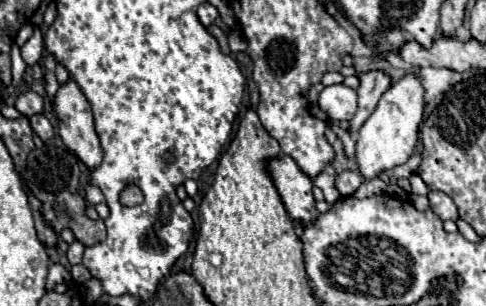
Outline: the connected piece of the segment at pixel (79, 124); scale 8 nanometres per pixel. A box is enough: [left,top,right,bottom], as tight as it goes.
[53,78,103,170]

